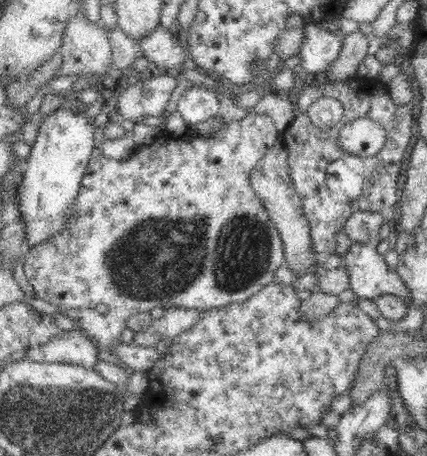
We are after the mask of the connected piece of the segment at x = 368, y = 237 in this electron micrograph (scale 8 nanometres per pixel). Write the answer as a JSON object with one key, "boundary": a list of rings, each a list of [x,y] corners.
{"boundary":[[[355,211],[345,221],[344,232],[351,238],[353,243],[375,242],[383,220],[382,213]]]}

